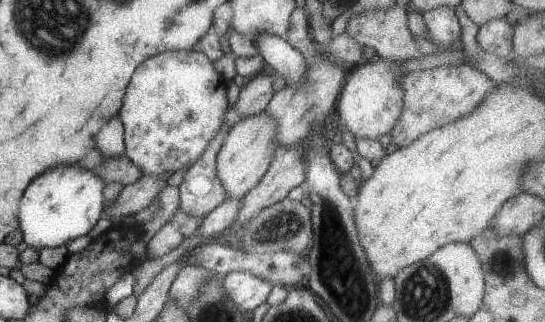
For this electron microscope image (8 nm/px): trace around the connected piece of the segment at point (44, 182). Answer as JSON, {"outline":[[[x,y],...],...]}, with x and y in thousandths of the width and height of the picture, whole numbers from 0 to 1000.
{"outline":[[[141,512],[90,522],[61,553],[35,621],[35,646],[42,652],[31,665],[29,699],[40,727],[40,755],[70,780],[119,764],[125,748],[158,730],[191,671],[191,578],[185,553],[174,553],[171,534],[141,522]]]}

